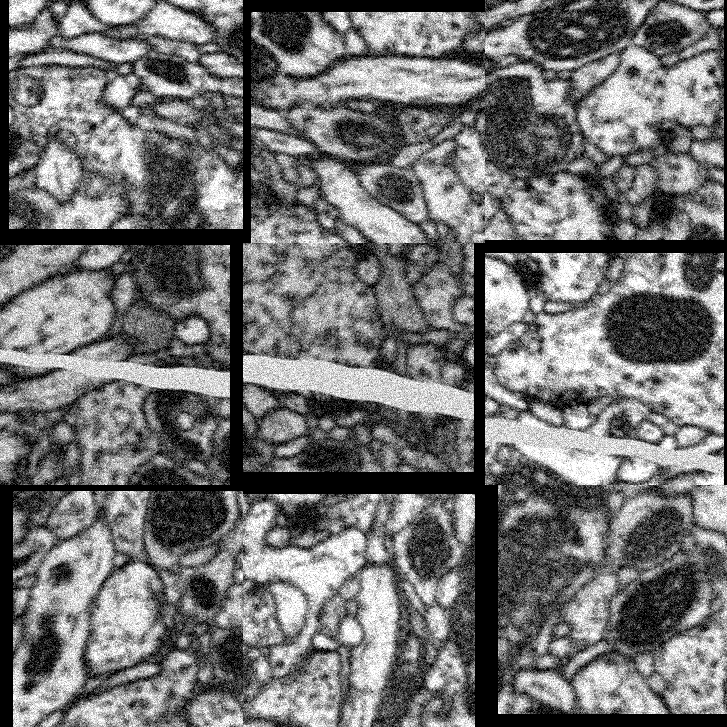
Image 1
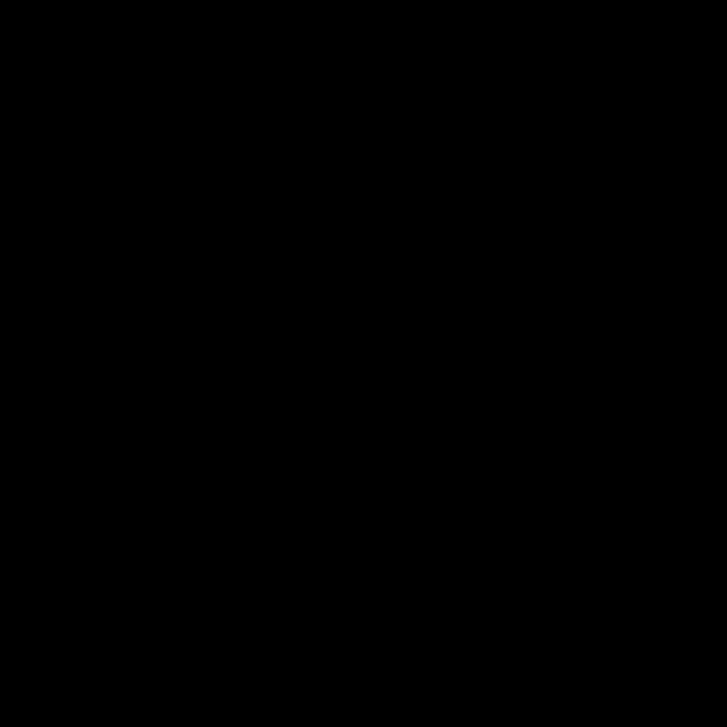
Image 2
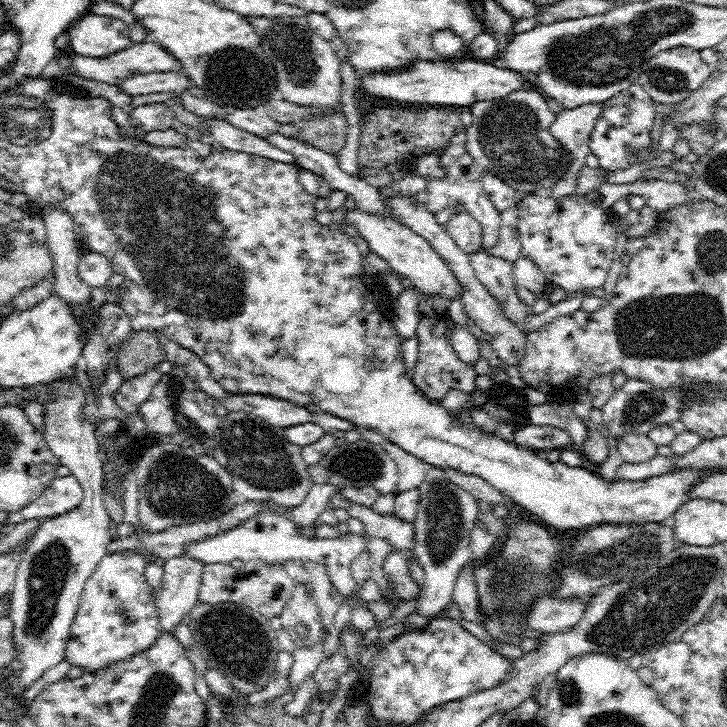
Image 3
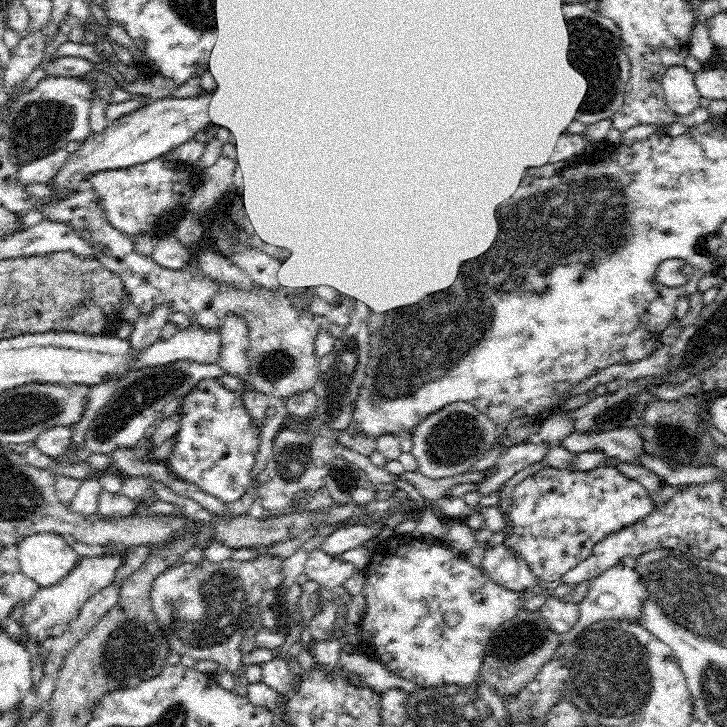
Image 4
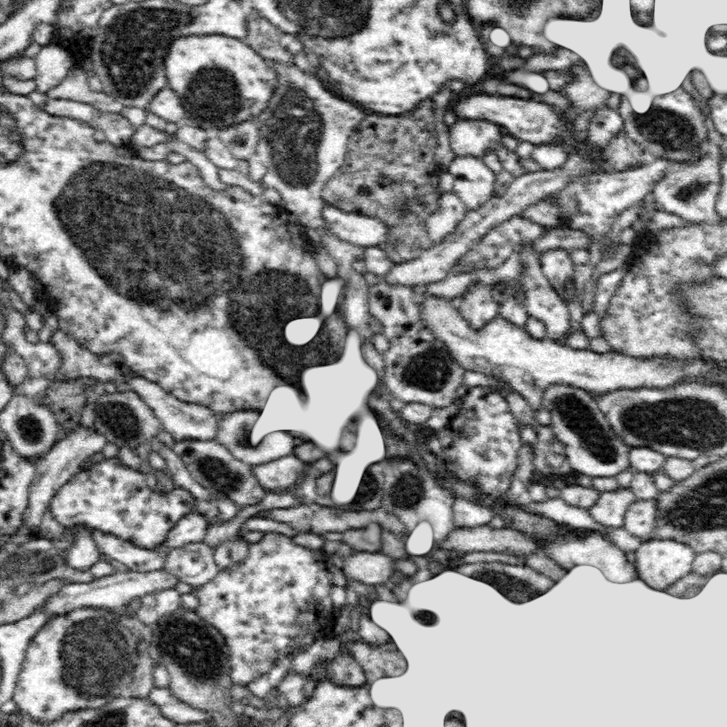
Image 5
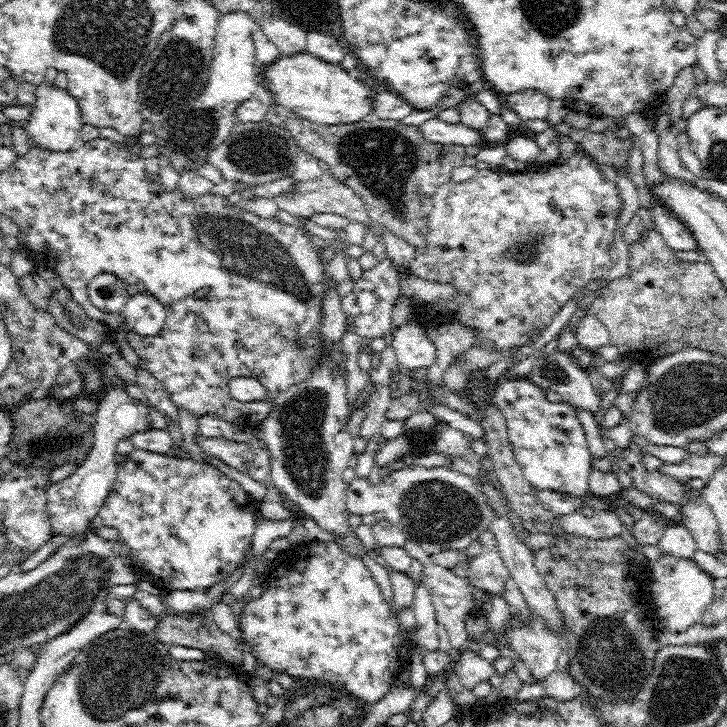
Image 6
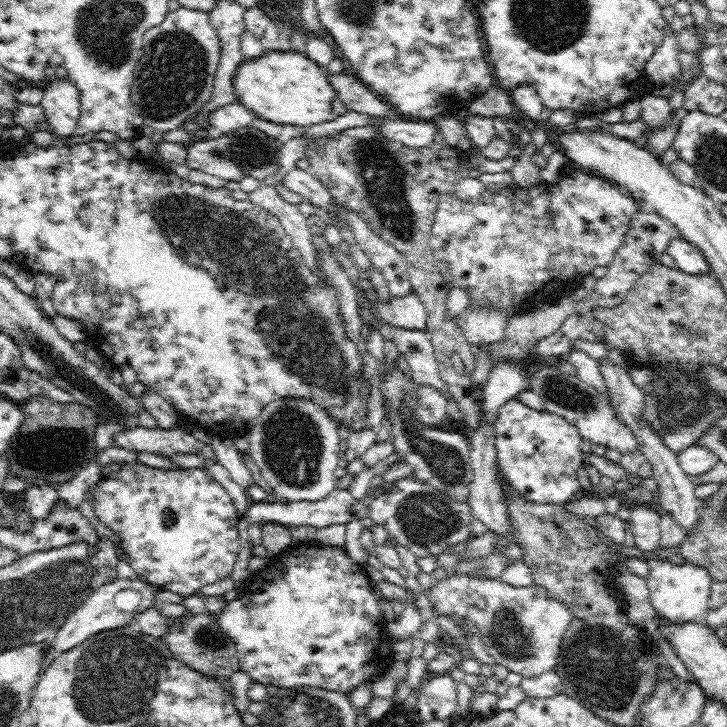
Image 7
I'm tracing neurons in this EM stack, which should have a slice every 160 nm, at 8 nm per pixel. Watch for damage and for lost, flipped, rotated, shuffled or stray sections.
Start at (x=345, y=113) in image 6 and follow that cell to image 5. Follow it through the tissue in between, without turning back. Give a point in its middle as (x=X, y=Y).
(x=223, y=82)

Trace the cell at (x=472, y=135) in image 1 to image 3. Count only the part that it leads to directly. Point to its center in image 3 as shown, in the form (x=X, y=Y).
(x=463, y=185)

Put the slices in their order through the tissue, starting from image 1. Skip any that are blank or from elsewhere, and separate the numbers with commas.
1, 3, 5, 4, 7, 6

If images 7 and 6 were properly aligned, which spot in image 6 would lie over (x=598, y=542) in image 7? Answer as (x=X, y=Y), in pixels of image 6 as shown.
(x=604, y=529)

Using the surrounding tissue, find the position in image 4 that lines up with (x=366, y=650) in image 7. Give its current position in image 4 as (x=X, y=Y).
(x=365, y=643)

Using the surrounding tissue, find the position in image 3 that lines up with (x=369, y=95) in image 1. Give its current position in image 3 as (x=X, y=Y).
(x=359, y=95)

